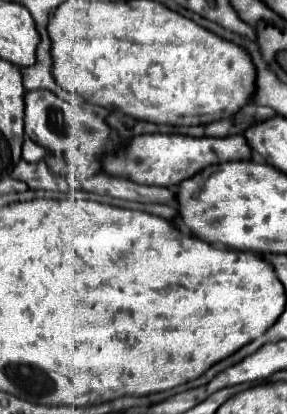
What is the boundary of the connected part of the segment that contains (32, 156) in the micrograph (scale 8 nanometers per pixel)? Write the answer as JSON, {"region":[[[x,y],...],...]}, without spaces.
{"region":[[[26,138],[24,140],[24,146],[22,146],[22,158],[26,162],[38,162],[38,160],[44,160],[48,156],[48,150],[42,148],[40,144],[36,144],[34,140]]]}

